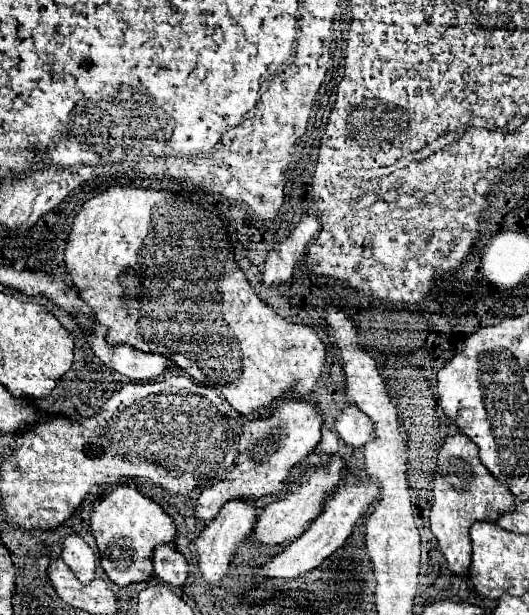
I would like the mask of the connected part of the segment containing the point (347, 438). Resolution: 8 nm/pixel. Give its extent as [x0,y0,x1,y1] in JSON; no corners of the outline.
[334,406,374,448]

